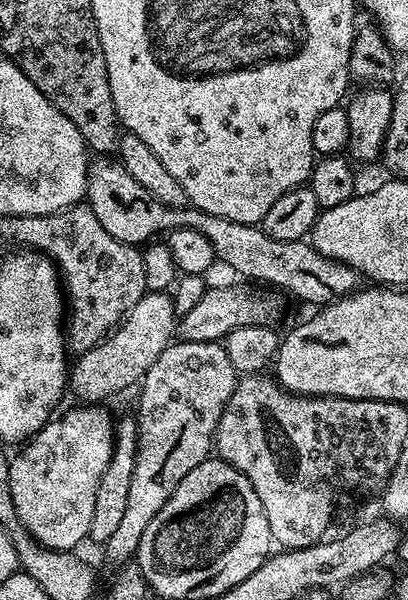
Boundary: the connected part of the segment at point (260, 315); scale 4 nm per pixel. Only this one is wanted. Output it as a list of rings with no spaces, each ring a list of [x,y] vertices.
[[[254,285],[242,286],[246,287],[207,286],[200,302],[177,320],[177,338],[184,343],[216,343],[225,339],[234,327],[240,325],[278,325],[286,311],[286,305],[282,301],[283,292],[278,289],[259,289]]]

